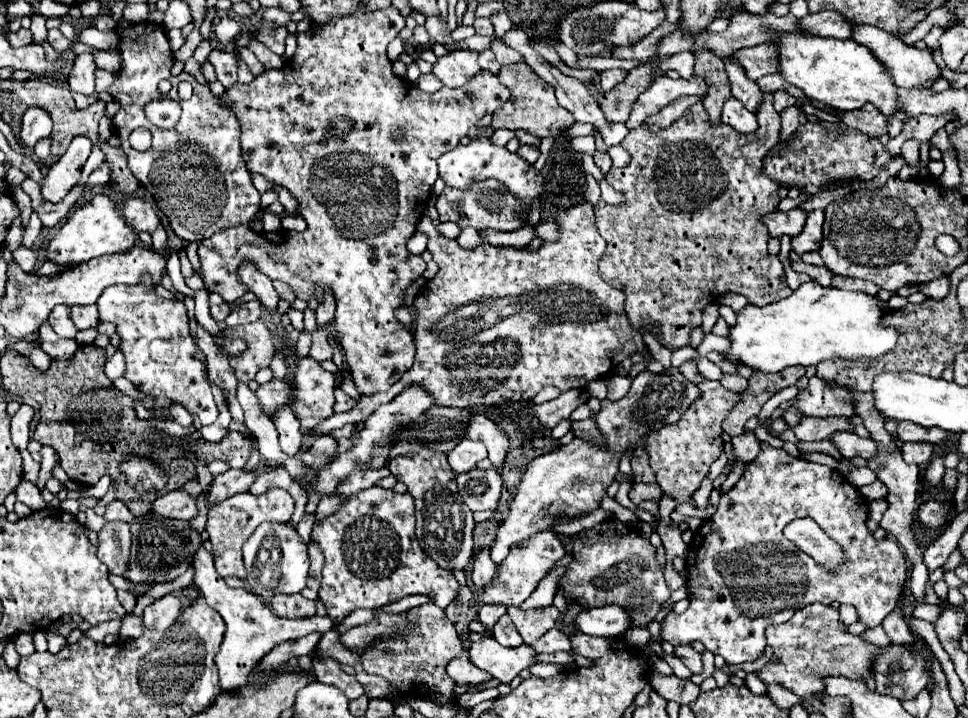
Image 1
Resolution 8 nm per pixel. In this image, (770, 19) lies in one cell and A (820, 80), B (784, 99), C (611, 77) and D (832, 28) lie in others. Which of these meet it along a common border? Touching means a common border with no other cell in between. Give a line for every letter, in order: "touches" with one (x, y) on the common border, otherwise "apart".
A: touches (774, 28)
B: apart
C: apart
D: touches (796, 26)

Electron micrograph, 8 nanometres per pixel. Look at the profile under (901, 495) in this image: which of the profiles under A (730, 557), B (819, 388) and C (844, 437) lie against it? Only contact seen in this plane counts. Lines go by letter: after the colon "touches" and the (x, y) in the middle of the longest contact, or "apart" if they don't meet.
A: touches (896, 540)
B: touches (851, 402)
C: touches (876, 448)

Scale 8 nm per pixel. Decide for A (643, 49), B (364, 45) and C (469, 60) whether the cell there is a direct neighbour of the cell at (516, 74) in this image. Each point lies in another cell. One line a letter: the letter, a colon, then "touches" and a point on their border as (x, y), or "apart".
A: apart
B: touches (507, 88)
C: apart

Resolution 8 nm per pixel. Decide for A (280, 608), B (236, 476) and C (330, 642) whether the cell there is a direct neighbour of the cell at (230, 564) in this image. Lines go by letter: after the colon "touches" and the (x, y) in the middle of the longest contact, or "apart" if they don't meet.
A: apart
B: touches (229, 496)
C: apart

